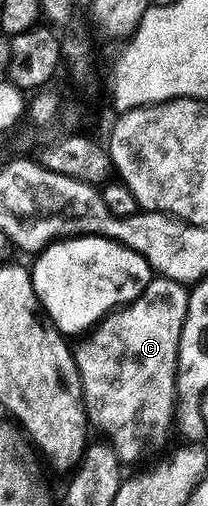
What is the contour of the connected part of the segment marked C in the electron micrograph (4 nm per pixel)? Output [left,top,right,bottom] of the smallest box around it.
[75,278,190,465]

